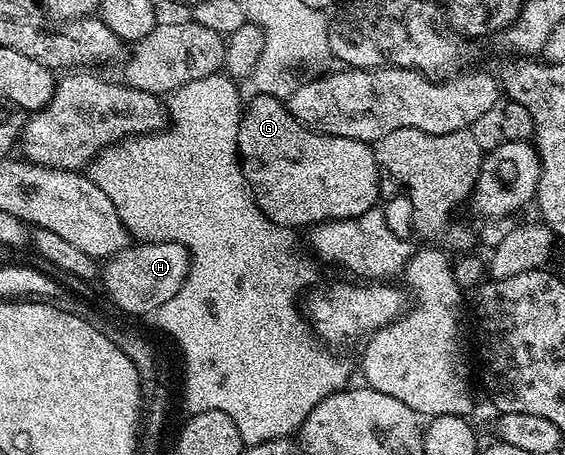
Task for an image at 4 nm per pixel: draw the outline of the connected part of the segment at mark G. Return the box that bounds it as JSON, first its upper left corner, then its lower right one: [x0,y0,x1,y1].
[238,94,382,228]

